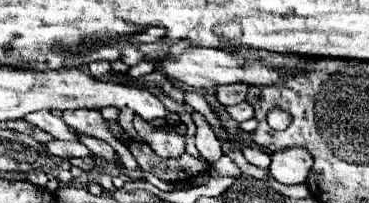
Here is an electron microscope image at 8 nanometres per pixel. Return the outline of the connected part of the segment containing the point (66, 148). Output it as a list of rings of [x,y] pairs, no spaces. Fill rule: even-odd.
[[[52,140],[52,142],[46,144],[46,148],[48,148],[50,154],[54,154],[54,156],[58,156],[58,158],[64,158],[64,160],[68,160],[68,158],[76,158],[76,156],[90,156],[88,148],[80,146],[78,142]]]

